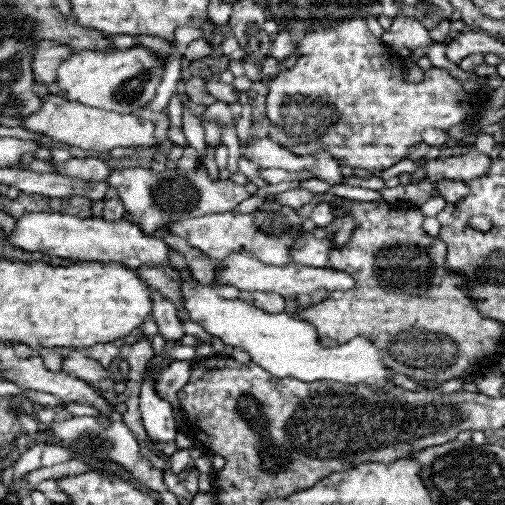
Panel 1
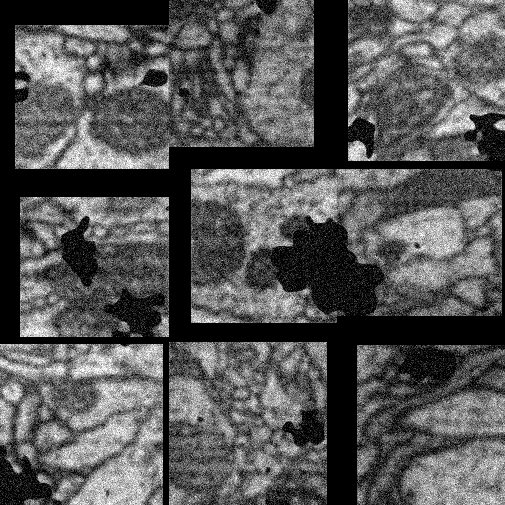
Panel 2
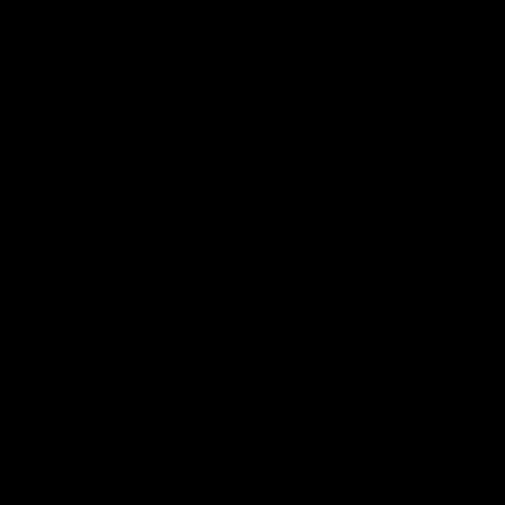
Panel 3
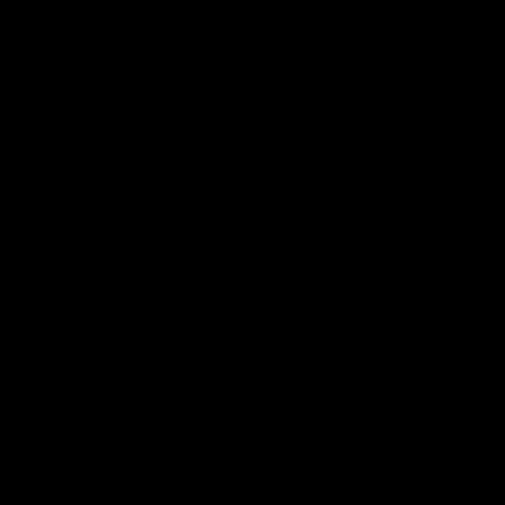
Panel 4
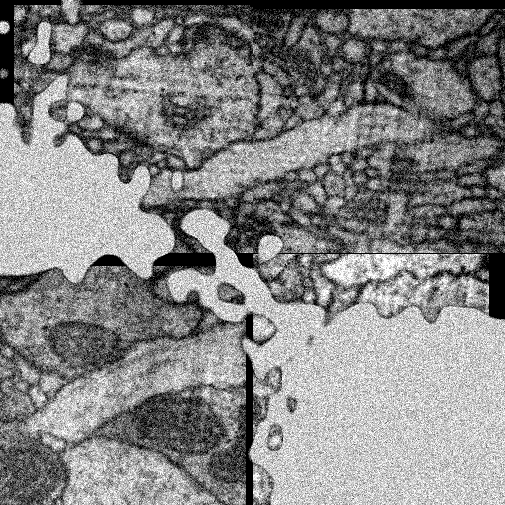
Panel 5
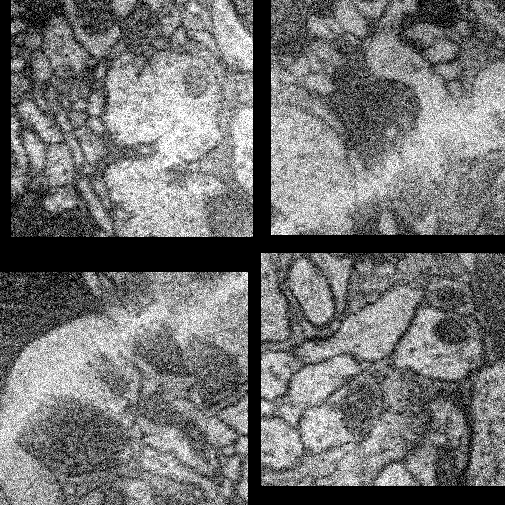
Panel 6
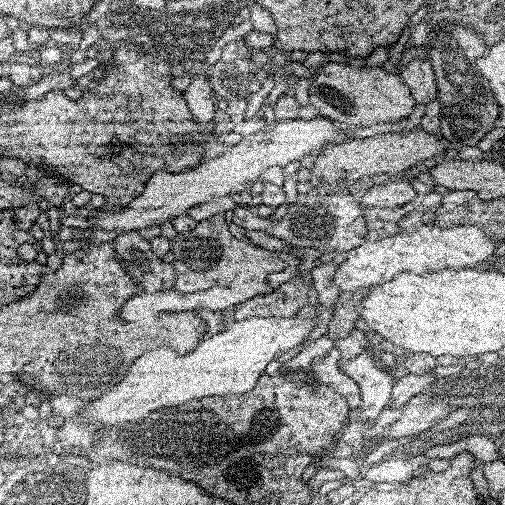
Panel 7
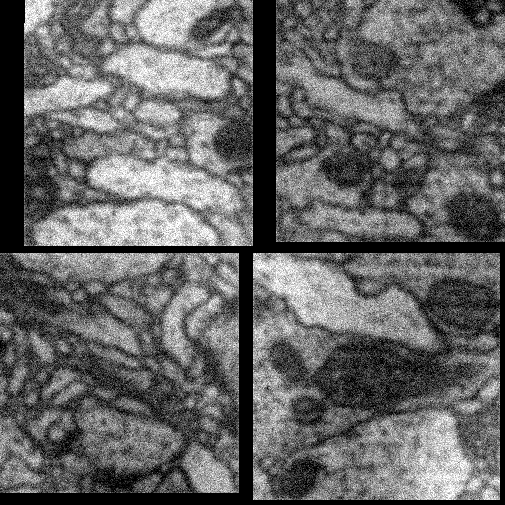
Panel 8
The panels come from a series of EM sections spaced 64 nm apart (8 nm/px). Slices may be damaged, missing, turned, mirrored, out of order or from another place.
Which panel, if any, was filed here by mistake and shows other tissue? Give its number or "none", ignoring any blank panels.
6

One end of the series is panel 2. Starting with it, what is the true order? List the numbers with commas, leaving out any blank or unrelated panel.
2, 1, 8, 7, 5

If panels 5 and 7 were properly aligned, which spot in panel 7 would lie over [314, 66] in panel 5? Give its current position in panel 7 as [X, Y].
[243, 84]

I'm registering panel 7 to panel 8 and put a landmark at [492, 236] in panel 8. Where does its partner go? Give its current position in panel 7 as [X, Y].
[57, 317]

